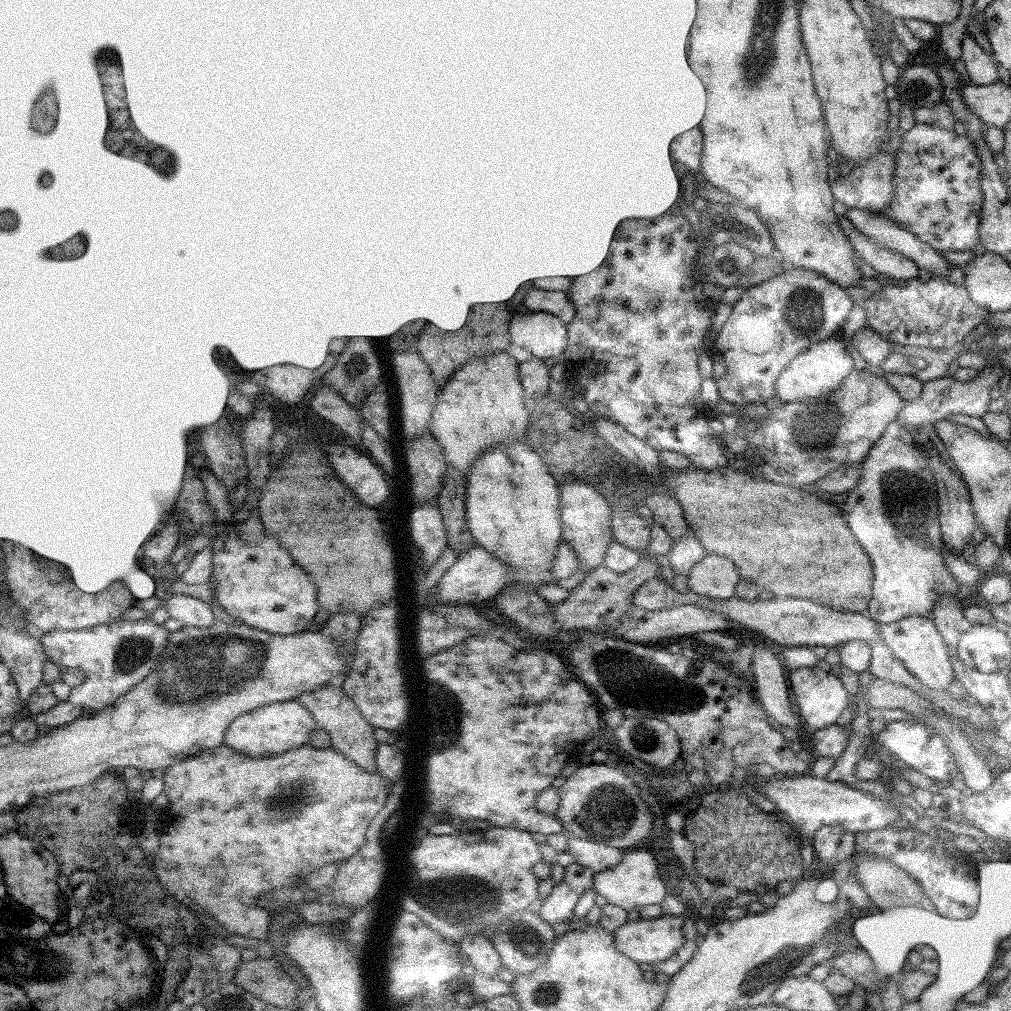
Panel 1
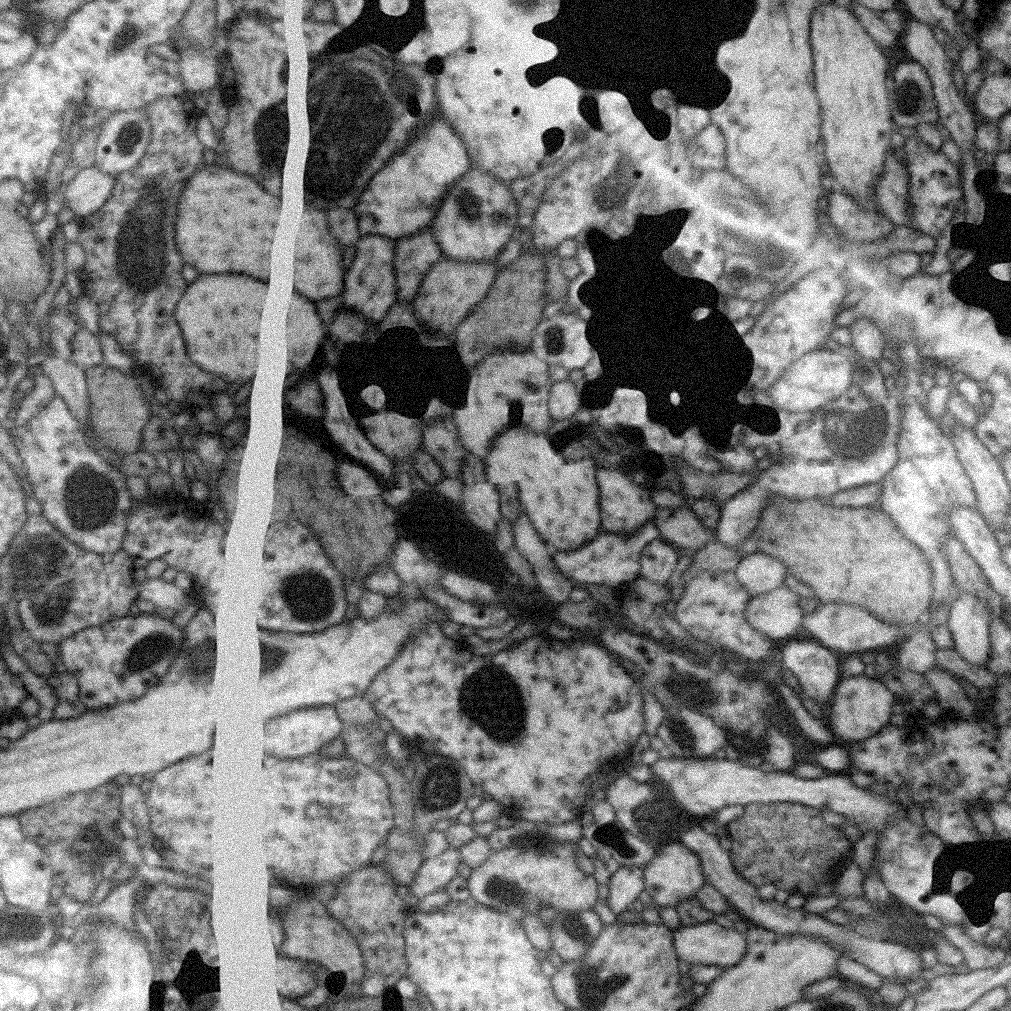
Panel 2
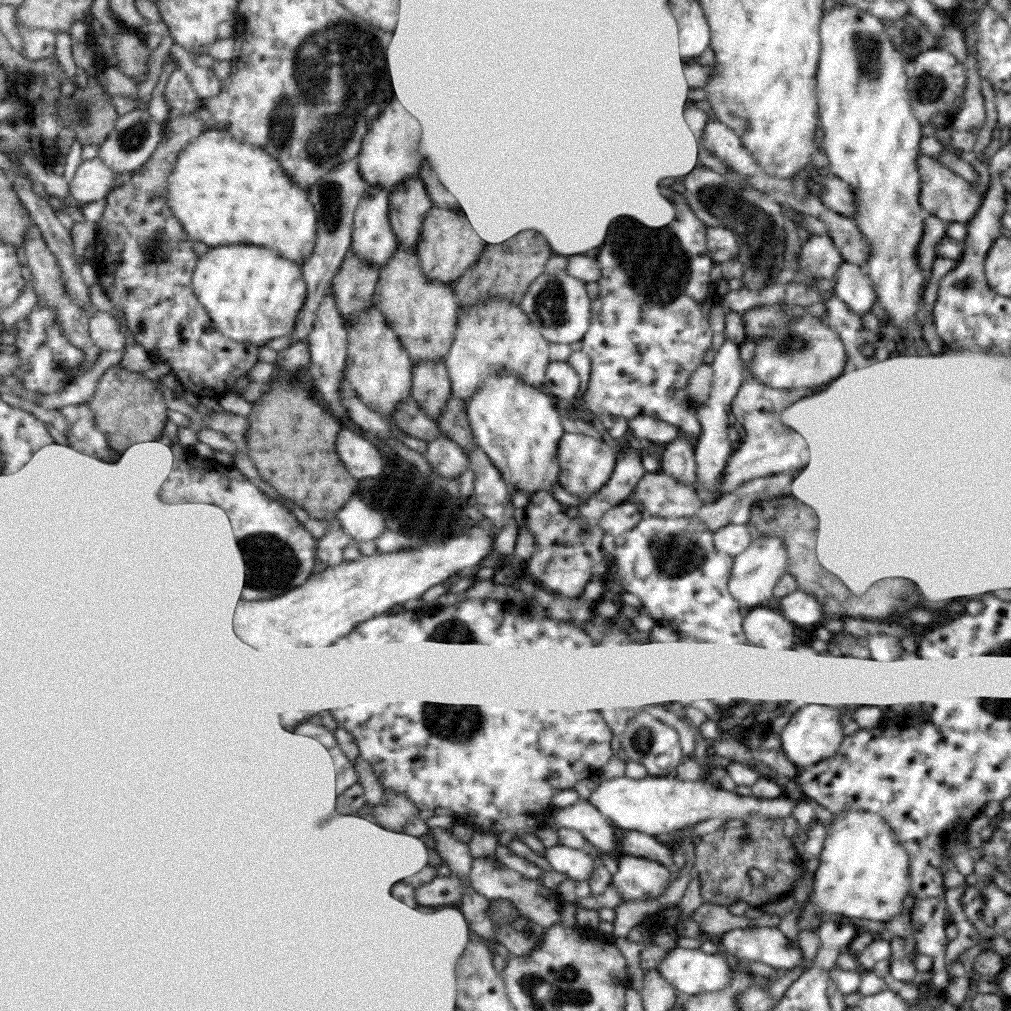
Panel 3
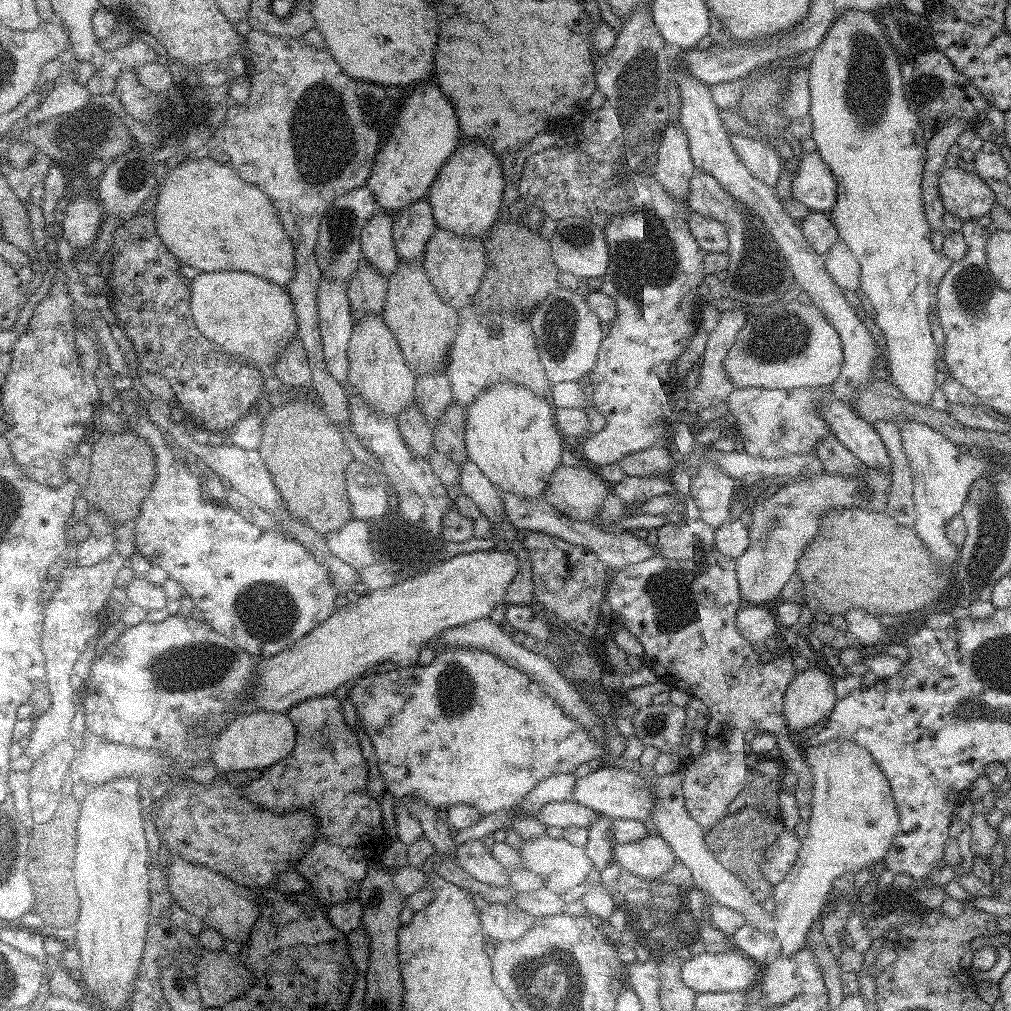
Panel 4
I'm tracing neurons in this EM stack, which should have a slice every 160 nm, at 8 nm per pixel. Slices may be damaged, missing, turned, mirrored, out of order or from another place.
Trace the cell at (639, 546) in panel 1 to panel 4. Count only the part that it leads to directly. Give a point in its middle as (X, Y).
(679, 541)

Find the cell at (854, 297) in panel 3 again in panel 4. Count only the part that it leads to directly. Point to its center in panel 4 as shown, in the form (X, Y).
(841, 265)

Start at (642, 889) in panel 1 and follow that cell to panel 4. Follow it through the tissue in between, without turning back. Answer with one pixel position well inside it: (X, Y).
(650, 858)

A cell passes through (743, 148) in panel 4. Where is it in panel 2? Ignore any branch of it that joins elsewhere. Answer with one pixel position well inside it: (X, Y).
(707, 149)

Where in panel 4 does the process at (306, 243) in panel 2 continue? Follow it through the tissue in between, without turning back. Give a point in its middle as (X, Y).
(210, 218)

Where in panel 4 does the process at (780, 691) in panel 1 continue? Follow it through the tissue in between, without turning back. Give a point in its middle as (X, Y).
(756, 627)

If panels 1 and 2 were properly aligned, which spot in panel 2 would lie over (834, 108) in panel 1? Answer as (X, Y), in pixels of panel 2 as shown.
(834, 105)

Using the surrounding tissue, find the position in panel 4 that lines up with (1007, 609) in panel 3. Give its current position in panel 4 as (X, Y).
(1003, 608)

